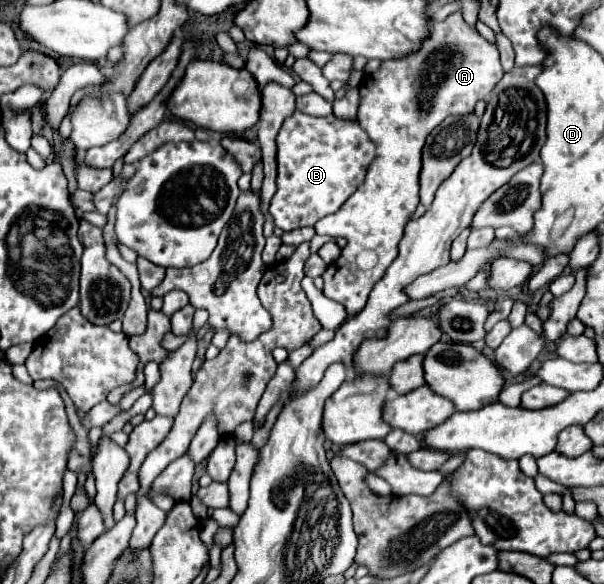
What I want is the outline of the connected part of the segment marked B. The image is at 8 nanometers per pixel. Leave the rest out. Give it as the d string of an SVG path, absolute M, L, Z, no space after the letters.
M295 111L283 121L277 135L277 193L269 207L275 225L293 231L335 213L365 179L373 157L375 145L357 121L341 121L333 115L311 117Z

